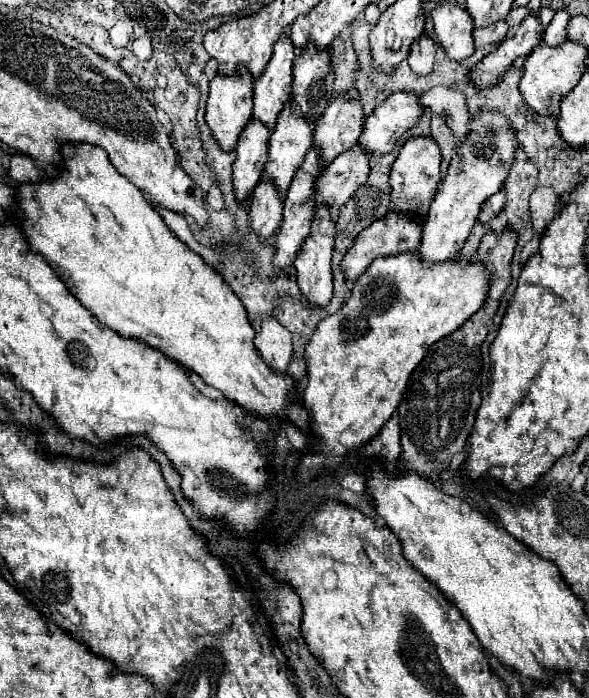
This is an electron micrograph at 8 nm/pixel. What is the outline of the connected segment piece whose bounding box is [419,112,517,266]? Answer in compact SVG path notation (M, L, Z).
M481 112L479 116L469 120L467 128L469 128L467 140L463 144L457 144L453 160L449 164L449 172L439 182L439 190L423 222L419 256L421 262L427 266L449 262L461 252L473 224L477 222L481 204L503 186L507 178L507 170L515 158L515 146L517 146L515 132L511 130L507 118L501 116L499 112L493 114Z

